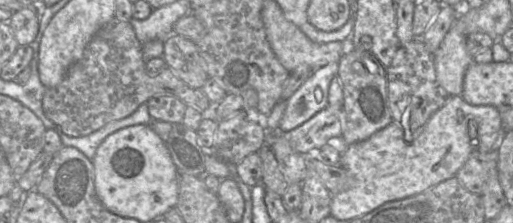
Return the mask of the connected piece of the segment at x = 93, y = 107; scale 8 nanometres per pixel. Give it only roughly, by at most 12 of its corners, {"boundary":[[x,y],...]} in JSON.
{"boundary":[[114,17],[42,108],[82,137],[157,95],[214,105],[167,66],[148,75],[132,25]]}

